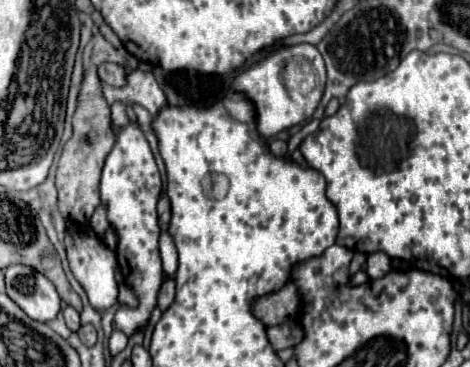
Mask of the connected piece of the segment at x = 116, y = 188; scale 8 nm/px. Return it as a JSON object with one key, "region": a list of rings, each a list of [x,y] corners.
{"region":[[[128,124],[118,134],[114,148],[104,162],[102,182],[100,182],[102,204],[108,210],[110,224],[118,232],[116,254],[118,254],[120,270],[124,274],[126,284],[140,298],[140,304],[134,310],[128,306],[120,306],[112,322],[116,330],[126,332],[128,336],[138,326],[144,326],[148,322],[150,312],[156,306],[158,290],[164,280],[164,270],[162,270],[162,260],[158,250],[160,226],[158,226],[158,210],[156,210],[160,194],[162,194],[162,180],[160,180],[154,156],[150,152],[150,146],[144,138],[144,132],[136,124]]]}

